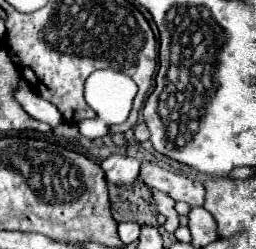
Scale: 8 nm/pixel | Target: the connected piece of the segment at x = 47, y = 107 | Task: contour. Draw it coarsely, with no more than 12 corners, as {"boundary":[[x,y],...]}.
{"boundary":[[20,82],[16,100],[32,118],[64,124],[58,108]]}

